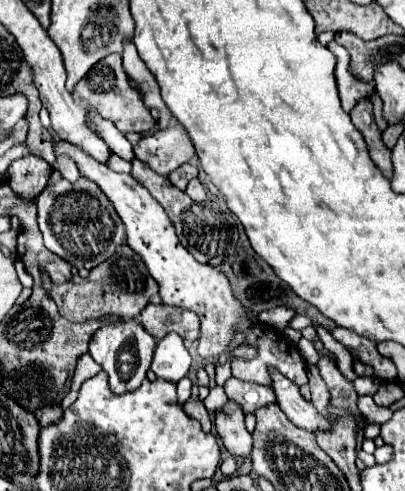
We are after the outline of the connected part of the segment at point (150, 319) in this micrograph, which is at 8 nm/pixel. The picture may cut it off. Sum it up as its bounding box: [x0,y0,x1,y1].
[140,304,200,342]

